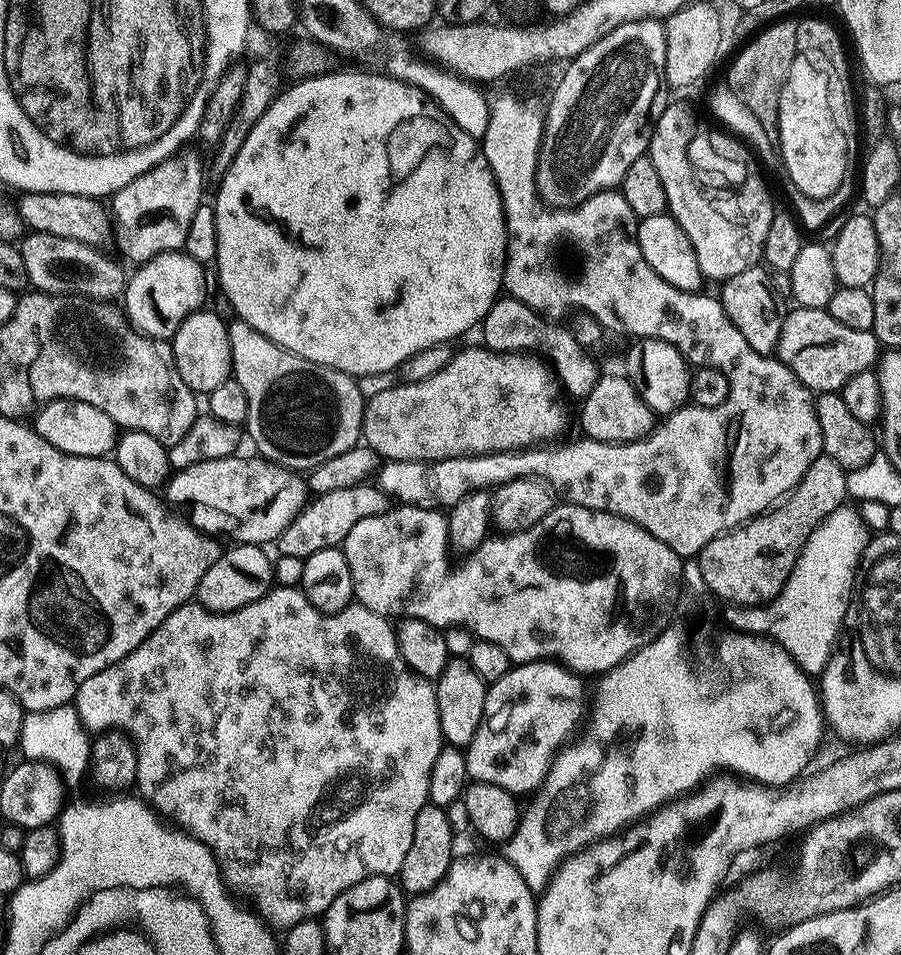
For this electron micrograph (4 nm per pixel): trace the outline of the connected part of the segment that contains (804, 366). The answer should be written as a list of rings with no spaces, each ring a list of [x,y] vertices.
[[[822,308],[793,309],[784,317],[778,358],[813,394],[840,392],[855,375],[877,367],[882,345],[874,333],[850,330]]]

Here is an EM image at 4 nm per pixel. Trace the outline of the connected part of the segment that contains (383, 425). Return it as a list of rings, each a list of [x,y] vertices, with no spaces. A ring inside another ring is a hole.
[[[483,346],[457,351],[451,362],[434,378],[413,384],[402,382],[382,394],[374,394],[364,405],[362,440],[385,461],[445,460],[447,456],[477,456],[482,452],[508,452],[531,445],[542,436],[564,428],[564,408],[556,398],[557,383],[549,367],[530,354],[491,352]]]

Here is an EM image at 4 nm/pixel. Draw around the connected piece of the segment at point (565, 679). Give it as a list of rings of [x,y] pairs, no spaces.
[[[545,658],[543,660],[531,660],[528,664],[516,664],[509,668],[506,674],[502,674],[502,678],[491,681],[487,685],[488,693],[484,699],[484,717],[471,743],[466,746],[466,766],[468,767],[469,777],[472,780],[481,780],[482,782],[490,782],[494,786],[502,786],[502,790],[511,792],[517,798],[524,797],[527,791],[539,789],[547,778],[548,771],[552,769],[552,762],[556,759],[557,753],[571,741],[568,739],[575,734],[576,727],[584,720],[584,680],[583,675],[577,674],[563,663],[552,658]]]

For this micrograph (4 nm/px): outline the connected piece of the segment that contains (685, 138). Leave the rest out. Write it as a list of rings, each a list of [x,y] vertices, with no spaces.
[[[669,102],[652,127],[646,155],[650,162],[654,162],[658,179],[666,189],[667,215],[673,216],[678,226],[686,230],[686,238],[690,238],[690,246],[694,246],[694,254],[698,254],[698,266],[705,281],[723,282],[761,263],[774,208],[760,204],[760,200],[768,196],[768,188],[760,180],[746,181],[740,188],[740,196],[724,188],[703,188],[698,184],[695,171],[687,158],[690,141],[688,128],[695,124],[696,116],[690,105]]]

